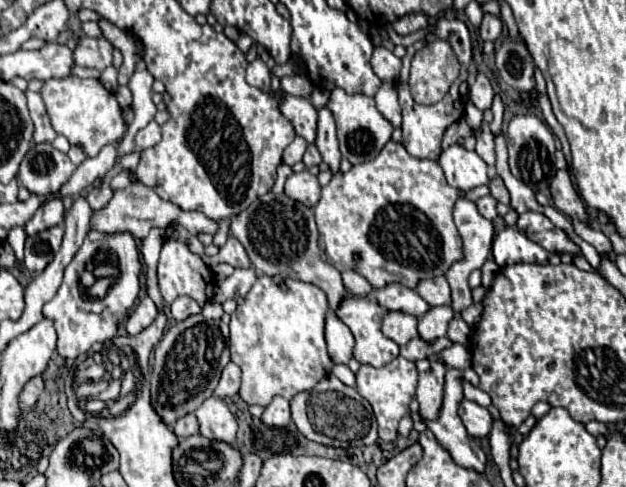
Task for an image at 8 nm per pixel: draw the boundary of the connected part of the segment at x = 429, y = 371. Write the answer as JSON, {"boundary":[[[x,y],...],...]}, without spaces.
{"boundary":[[[435,358],[417,360],[419,370],[419,384],[417,384],[417,402],[419,402],[419,416],[425,422],[437,420],[443,404],[443,388],[445,388],[445,364]]]}

